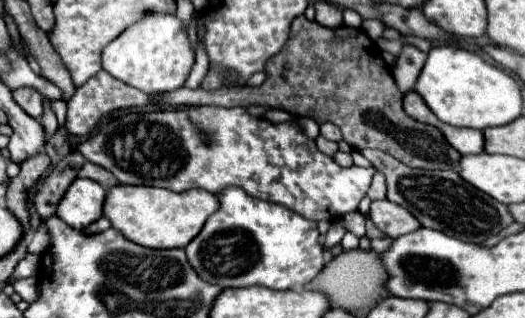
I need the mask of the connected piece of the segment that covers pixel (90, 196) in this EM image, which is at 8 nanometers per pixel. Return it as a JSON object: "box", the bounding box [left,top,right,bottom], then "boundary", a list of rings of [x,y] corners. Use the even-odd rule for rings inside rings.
{"box":[56,179,108,229],"boundary":[[[76,179],[62,197],[56,215],[74,229],[86,229],[90,223],[102,217],[102,205],[108,187],[102,187],[90,179]]]}

